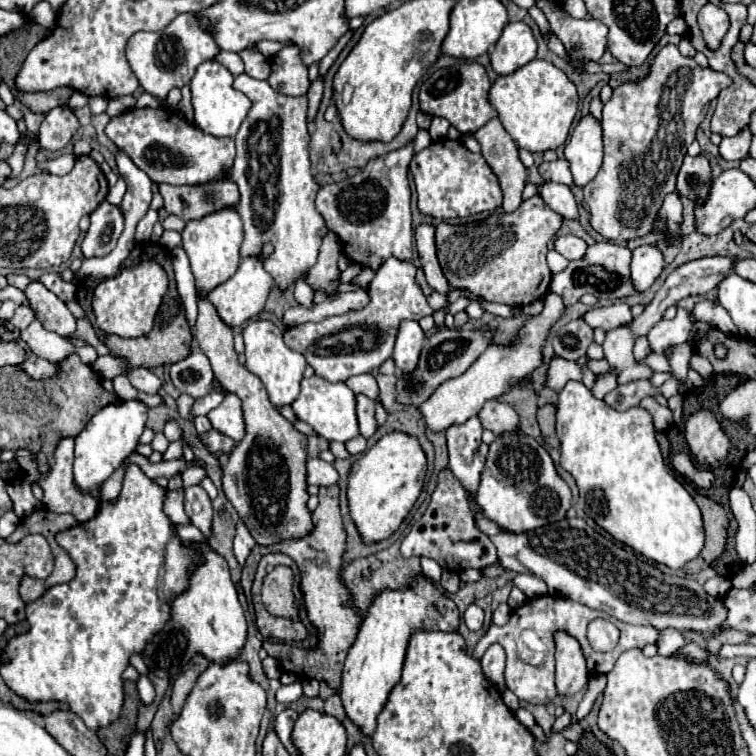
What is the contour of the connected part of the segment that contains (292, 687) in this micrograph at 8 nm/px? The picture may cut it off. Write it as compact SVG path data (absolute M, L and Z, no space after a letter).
M297 679L297 681L289 683L289 685L281 685L281 687L279 687L279 691L277 691L277 701L289 705L289 703L295 703L301 695L303 695L303 683L301 683L301 679Z

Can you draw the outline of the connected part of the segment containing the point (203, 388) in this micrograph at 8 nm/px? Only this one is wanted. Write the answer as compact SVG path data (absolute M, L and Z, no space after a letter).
M193 351L187 359L173 363L169 375L173 385L191 397L203 397L213 389L213 371L201 351Z

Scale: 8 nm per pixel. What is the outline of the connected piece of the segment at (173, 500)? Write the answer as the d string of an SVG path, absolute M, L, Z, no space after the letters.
M183 489L168 490L166 493L166 501L163 510L174 524L185 525L190 523L189 517L186 515L183 505L184 493Z

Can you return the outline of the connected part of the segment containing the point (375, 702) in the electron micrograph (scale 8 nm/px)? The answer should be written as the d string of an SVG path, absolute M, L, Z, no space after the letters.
M417 577L407 589L385 589L377 595L373 605L367 609L365 619L359 627L359 635L347 653L343 667L343 679L339 697L343 701L347 717L361 729L363 735L371 737L377 727L377 717L383 711L391 689L401 681L403 661L409 639L415 631L457 631L459 611L453 599L437 591L425 577Z

